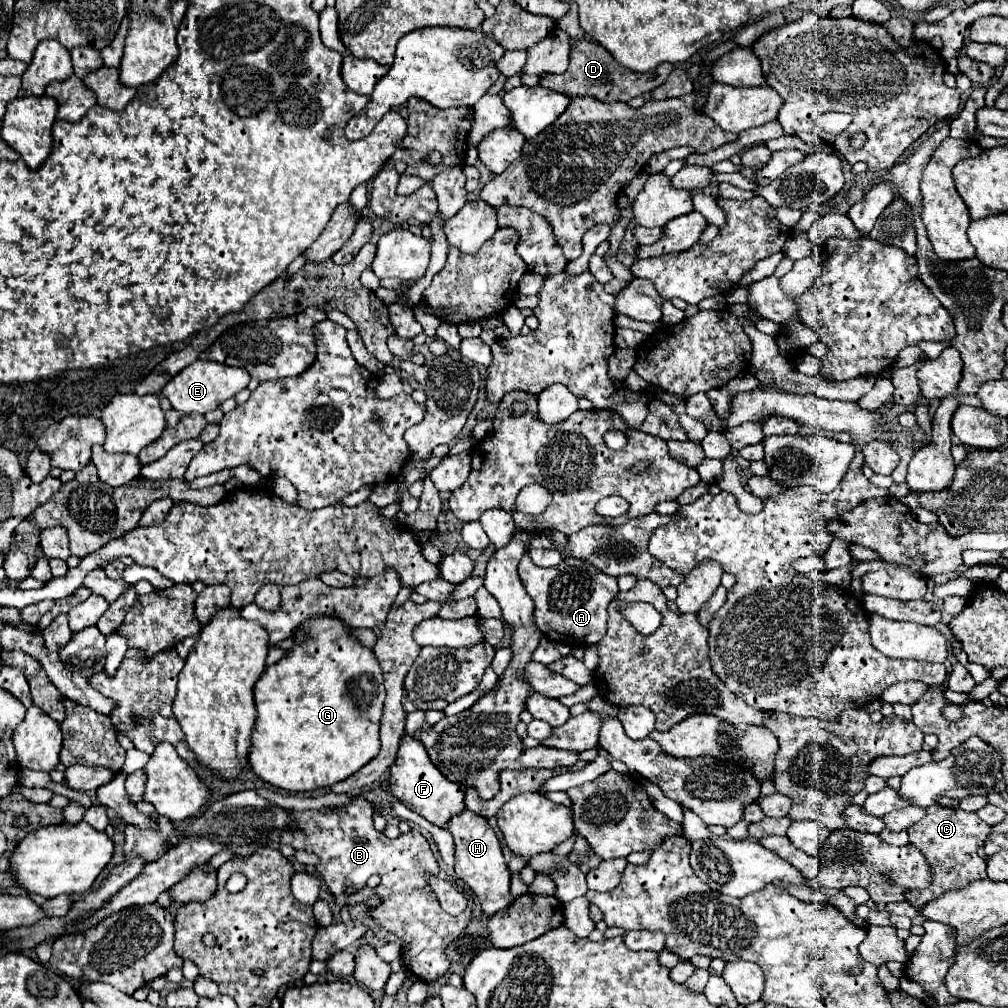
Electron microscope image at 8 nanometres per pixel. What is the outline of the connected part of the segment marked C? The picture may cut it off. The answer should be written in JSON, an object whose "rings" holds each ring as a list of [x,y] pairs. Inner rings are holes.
{"rings":[[[938,803],[928,807],[924,819],[920,819],[920,823],[912,825],[908,829],[908,835],[910,835],[910,843],[914,847],[920,847],[920,851],[924,851],[924,857],[928,859],[928,865],[932,867],[934,879],[928,887],[924,887],[920,891],[904,891],[906,901],[912,907],[922,909],[928,901],[938,899],[946,891],[962,889],[972,881],[986,879],[986,859],[978,855],[978,847],[984,843],[984,839],[988,837],[990,831],[992,829],[976,813],[968,813],[960,807],[956,807],[956,809],[942,807]]]}

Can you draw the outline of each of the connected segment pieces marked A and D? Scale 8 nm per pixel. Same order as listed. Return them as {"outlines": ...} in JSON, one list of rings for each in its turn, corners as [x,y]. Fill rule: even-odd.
{"outlines":[[[[522,555],[518,565],[520,581],[526,593],[534,599],[536,611],[534,619],[538,629],[546,635],[546,639],[556,643],[570,643],[570,647],[586,647],[596,645],[606,635],[606,607],[618,595],[616,579],[610,575],[602,575],[590,563],[582,563],[580,559],[566,557],[554,569],[536,567],[528,555]],[[550,585],[552,585],[552,609],[550,609]]],[[[580,39],[576,43],[576,47],[572,47],[570,51],[570,67],[566,73],[562,75],[540,75],[540,85],[558,93],[566,93],[570,97],[594,97],[598,101],[606,101],[606,103],[614,103],[614,101],[630,101],[634,97],[640,97],[648,91],[654,91],[656,87],[660,87],[668,73],[672,71],[670,63],[662,63],[660,67],[648,71],[648,73],[634,73],[630,69],[626,69],[624,65],[620,65],[600,43],[594,43],[590,39]]]]}

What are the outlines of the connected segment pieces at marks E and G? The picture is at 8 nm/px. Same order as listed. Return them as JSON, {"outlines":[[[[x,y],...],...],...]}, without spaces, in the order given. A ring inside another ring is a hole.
{"outlines":[[[[196,361],[192,365],[188,365],[184,371],[180,371],[180,375],[172,377],[164,389],[162,395],[172,403],[172,407],[180,413],[208,413],[220,407],[222,401],[234,397],[238,391],[246,389],[250,381],[248,371],[244,369],[236,369],[236,367],[228,367],[222,363],[214,363],[214,361]]],[[[316,615],[316,619],[302,623],[294,633],[294,647],[278,663],[266,667],[254,687],[254,699],[258,715],[252,729],[248,761],[252,771],[274,787],[292,793],[330,787],[356,773],[380,751],[380,719],[386,699],[382,671],[374,651],[364,647],[352,635],[352,627],[340,623],[340,619]]]]}

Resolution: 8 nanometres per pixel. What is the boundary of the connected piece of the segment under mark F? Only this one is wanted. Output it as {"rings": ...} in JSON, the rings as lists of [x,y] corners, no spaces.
{"rings":[[[404,737],[400,741],[398,757],[390,767],[390,789],[392,795],[396,795],[410,811],[418,813],[420,817],[424,817],[436,827],[448,827],[450,819],[454,815],[460,815],[466,807],[464,805],[466,787],[460,787],[444,779],[444,775],[440,775],[440,771],[430,763],[424,745],[416,737]]]}

